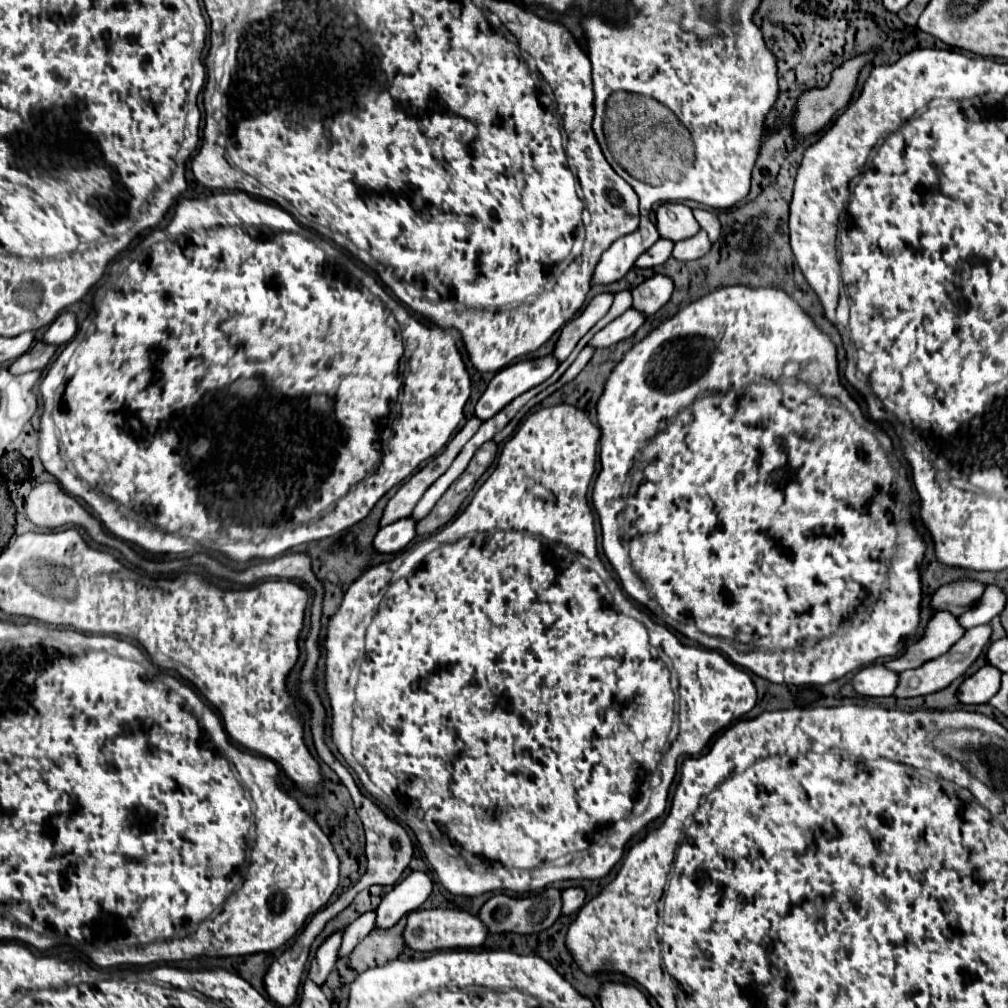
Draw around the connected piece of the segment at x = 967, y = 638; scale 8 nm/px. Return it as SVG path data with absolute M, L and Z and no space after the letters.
M981 625L981 627L973 627L969 631L963 633L963 637L949 649L949 653L933 659L933 661L927 661L925 665L913 669L913 671L903 671L899 675L899 683L897 683L897 689L893 691L893 697L899 697L899 699L909 699L909 697L921 697L921 695L929 695L929 693L937 693L945 687L949 687L957 677L961 677L969 667L971 663L979 657L979 653L983 651L983 647L987 645L989 641L989 635L991 635L991 627L989 625Z

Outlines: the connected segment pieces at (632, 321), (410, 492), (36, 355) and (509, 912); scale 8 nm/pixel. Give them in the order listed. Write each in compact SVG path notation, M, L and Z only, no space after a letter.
M629 309L625 315L617 317L607 327L603 327L599 333L595 333L587 345L593 349L611 347L611 345L631 337L643 325L643 321L645 321L645 317L641 317L641 313L637 313L635 309Z
M473 417L469 419L463 429L449 441L449 445L445 447L445 451L441 455L437 455L435 459L431 459L421 471L417 471L409 481L405 481L399 491L389 499L383 517L379 521L379 527L385 527L389 523L395 523L403 517L411 517L411 511L415 509L417 501L423 497L423 493L431 487L433 481L437 481L437 477L441 477L449 465L453 463L453 459L459 455L459 451L463 449L463 445L475 435L475 431L479 429L479 421Z
M37 341L29 353L23 353L19 359L15 359L7 369L13 373L13 375L21 375L21 373L27 373L27 371L41 371L47 367L47 363L51 361L53 353L55 353L55 345L45 345L41 341Z
M553 887L543 889L537 895L517 897L517 899L499 893L499 895L493 895L479 909L479 919L485 923L489 933L519 933L519 935L539 933L543 929L549 929L557 921L559 915L561 915L561 891Z

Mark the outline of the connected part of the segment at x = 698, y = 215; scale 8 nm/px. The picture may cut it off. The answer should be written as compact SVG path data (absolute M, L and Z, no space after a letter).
M695 209L693 211L697 223L701 225L701 229L705 229L709 233L709 241L715 243L719 239L719 233L721 233L721 225L719 225L719 219L713 211L707 211L707 209Z

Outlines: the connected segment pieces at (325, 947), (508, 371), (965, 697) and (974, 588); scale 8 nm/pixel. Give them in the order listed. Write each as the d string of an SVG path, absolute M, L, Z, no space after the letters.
M337 931L333 933L329 939L325 939L325 943L317 949L313 961L311 961L311 967L309 967L309 979L317 985L323 985L327 975L331 973L333 965L337 963L337 949L341 945L341 933L343 931Z
M551 355L541 359L523 359L517 363L511 363L509 367L495 373L495 377L489 381L485 393L475 405L475 417L481 421L491 419L497 415L507 403L511 403L521 393L529 391L531 387L543 383L553 375L557 369L557 361L553 361Z
M985 665L961 683L957 697L961 703L967 703L967 705L987 703L989 697L997 693L999 685L1001 685L1001 671L993 669L991 665Z
M971 579L955 581L955 583L943 585L935 591L929 607L935 613L949 611L953 615L961 615L961 613L965 613L965 609L969 609L969 605L973 605L973 601L977 601L977 597L981 597L983 589L985 589L985 585L971 581Z

